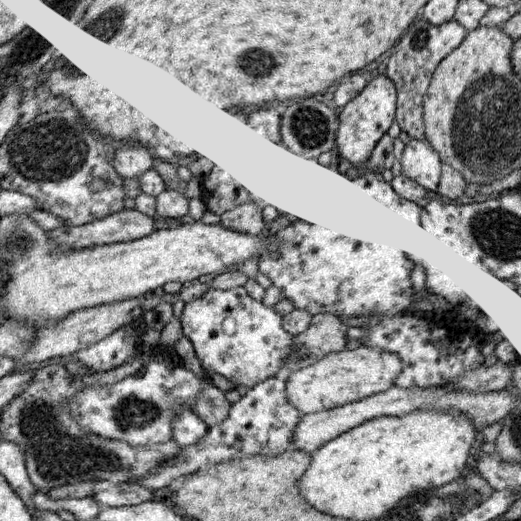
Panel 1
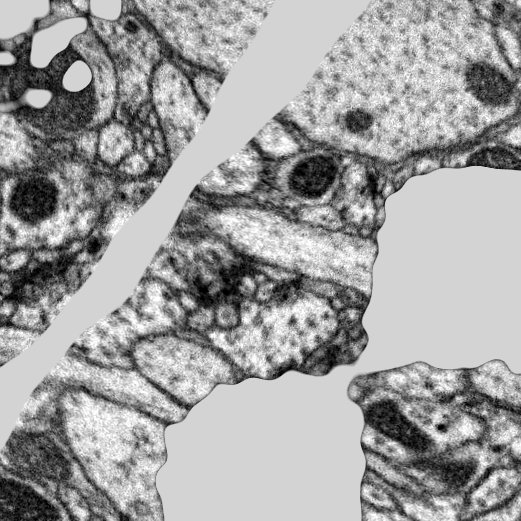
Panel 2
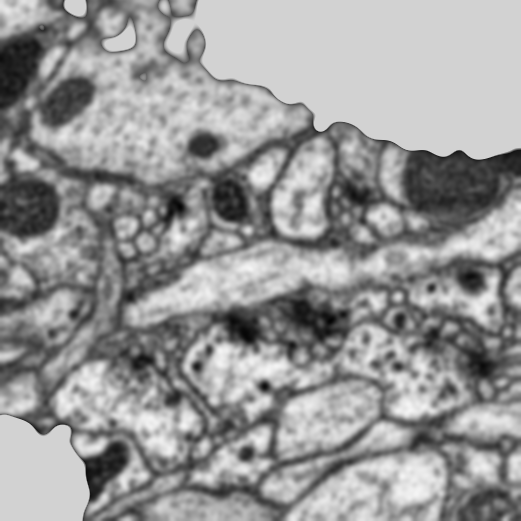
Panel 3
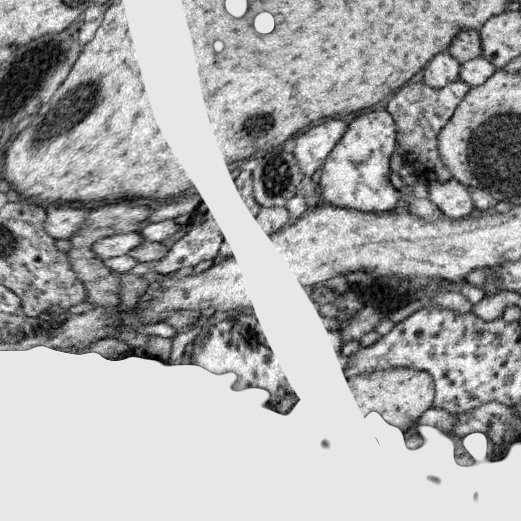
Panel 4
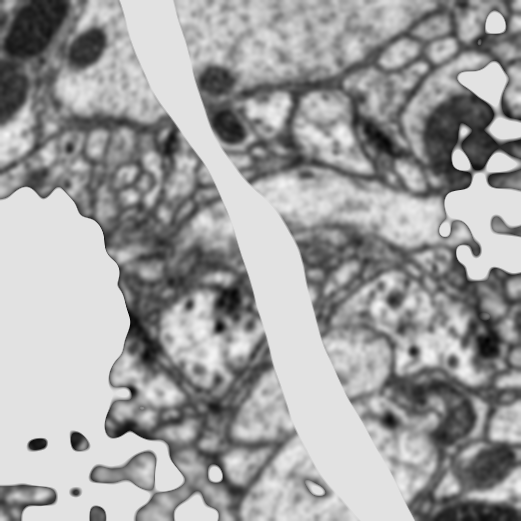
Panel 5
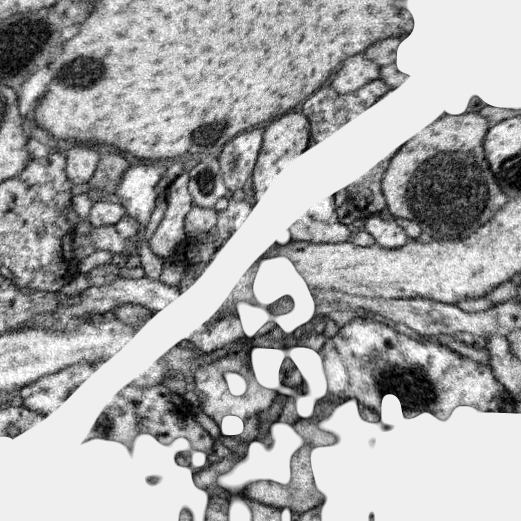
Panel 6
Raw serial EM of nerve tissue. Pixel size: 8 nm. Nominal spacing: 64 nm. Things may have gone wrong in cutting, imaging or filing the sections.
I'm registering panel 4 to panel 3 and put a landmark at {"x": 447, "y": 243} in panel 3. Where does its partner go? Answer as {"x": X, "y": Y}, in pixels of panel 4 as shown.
{"x": 515, "y": 224}

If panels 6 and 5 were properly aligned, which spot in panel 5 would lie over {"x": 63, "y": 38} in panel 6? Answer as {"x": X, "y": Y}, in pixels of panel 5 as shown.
{"x": 81, "y": 12}

